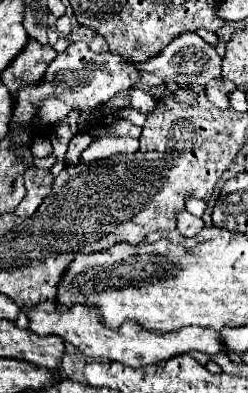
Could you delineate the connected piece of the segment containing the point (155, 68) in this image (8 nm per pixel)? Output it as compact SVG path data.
M197 33L179 35L157 57L153 57L149 61L143 61L143 63L135 63L135 67L139 71L153 73L153 75L161 77L165 85L179 85L179 87L207 85L211 79L219 79L221 77L221 57L217 55L215 47L205 43Z

